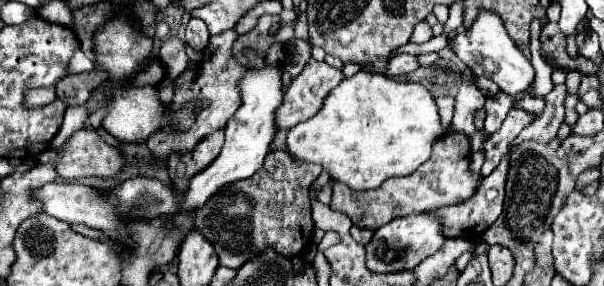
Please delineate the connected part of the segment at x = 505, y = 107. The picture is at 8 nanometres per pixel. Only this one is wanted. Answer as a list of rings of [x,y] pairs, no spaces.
[[[498,93],[496,97],[488,97],[486,99],[486,105],[484,105],[484,109],[486,109],[484,131],[488,135],[492,135],[502,125],[502,121],[508,115],[508,111],[512,109],[512,105],[514,105],[514,99],[508,97],[508,95],[504,95],[504,93]]]

